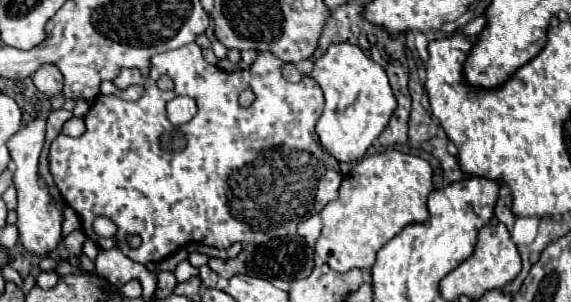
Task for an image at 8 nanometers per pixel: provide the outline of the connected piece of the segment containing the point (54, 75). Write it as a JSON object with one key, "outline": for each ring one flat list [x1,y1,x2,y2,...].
{"outline":[[52,64,40,66,40,70,32,76,32,80,34,80,36,88,44,96,48,96,48,98,62,94,62,82,64,82,64,78,62,78,60,70,56,66,52,66]]}

